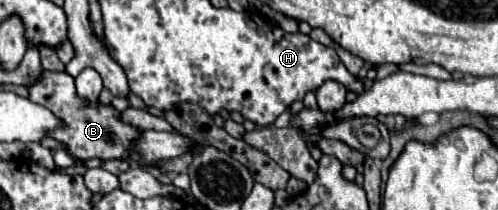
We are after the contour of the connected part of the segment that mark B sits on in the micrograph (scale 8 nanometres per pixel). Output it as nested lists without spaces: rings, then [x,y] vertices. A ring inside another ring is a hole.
[[[43,72],[41,80],[29,88],[29,98],[45,108],[49,108],[57,118],[61,118],[65,124],[61,128],[55,128],[49,136],[53,136],[55,140],[67,144],[69,154],[81,160],[89,160],[89,158],[103,158],[103,160],[111,160],[111,158],[127,158],[131,156],[129,148],[131,148],[131,140],[139,134],[137,128],[121,122],[119,112],[113,106],[99,106],[97,102],[89,102],[89,100],[81,100],[75,92],[75,80],[65,74],[65,72]]]

